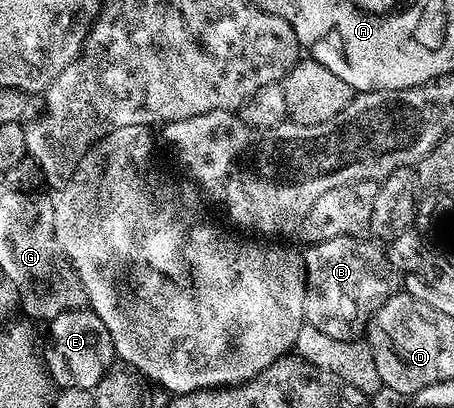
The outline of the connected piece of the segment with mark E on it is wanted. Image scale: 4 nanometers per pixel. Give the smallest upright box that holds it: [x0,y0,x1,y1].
[42,308,114,390]

